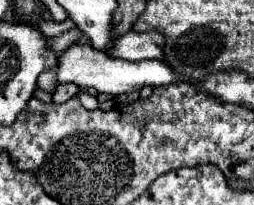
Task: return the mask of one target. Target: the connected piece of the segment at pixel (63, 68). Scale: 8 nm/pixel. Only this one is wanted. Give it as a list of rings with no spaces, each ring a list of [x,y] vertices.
[[[90,42],[68,46],[58,56],[58,74],[56,74],[58,84],[72,82],[80,88],[94,88],[96,92],[104,92],[104,94],[112,94],[112,96],[136,92],[136,90],[142,90],[144,86],[152,86],[152,88],[166,86],[180,78],[182,76],[172,72],[172,68],[168,68],[168,64],[164,60],[142,60],[142,62],[114,60],[114,58],[108,58],[106,52],[92,48]]]

